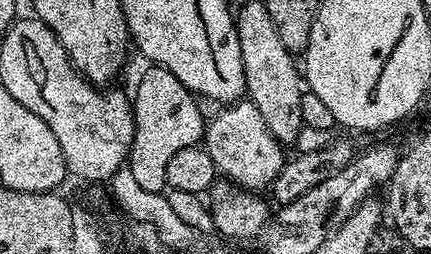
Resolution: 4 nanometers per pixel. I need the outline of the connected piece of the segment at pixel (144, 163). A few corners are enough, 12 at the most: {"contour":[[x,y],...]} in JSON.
{"contour":[[170,70],[132,92],[128,166],[163,193],[167,163],[203,141],[206,116]]}

